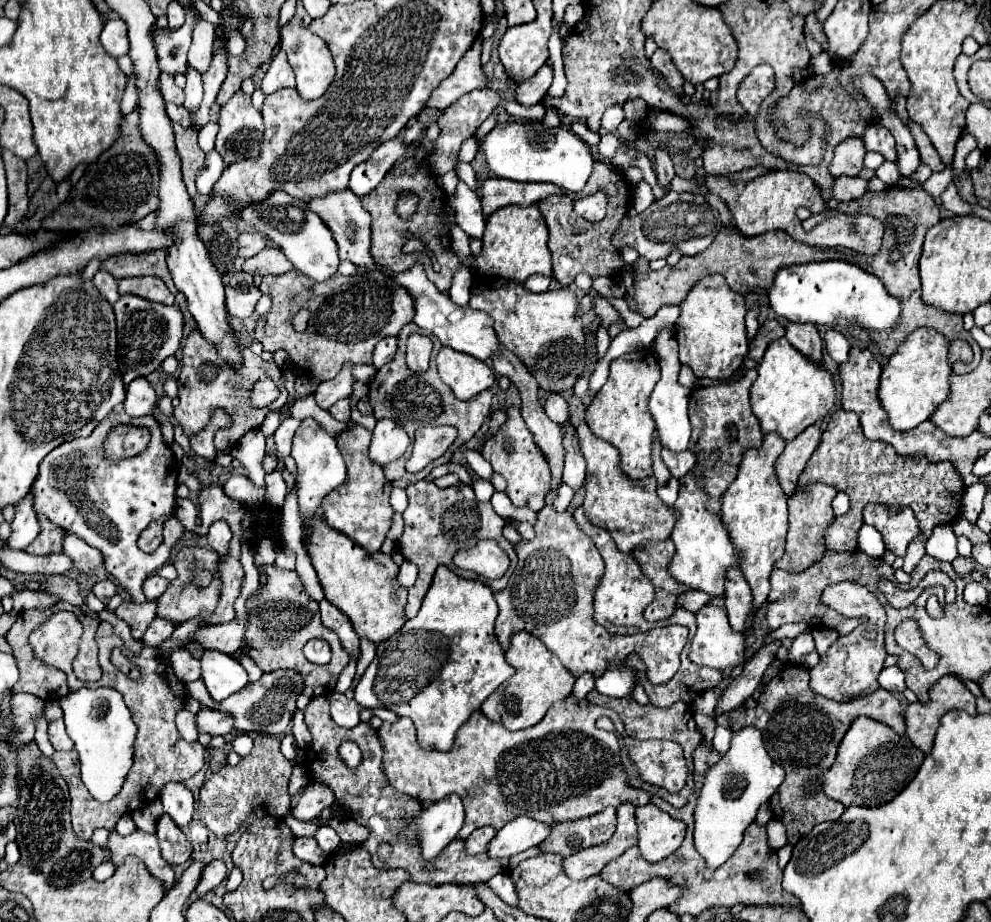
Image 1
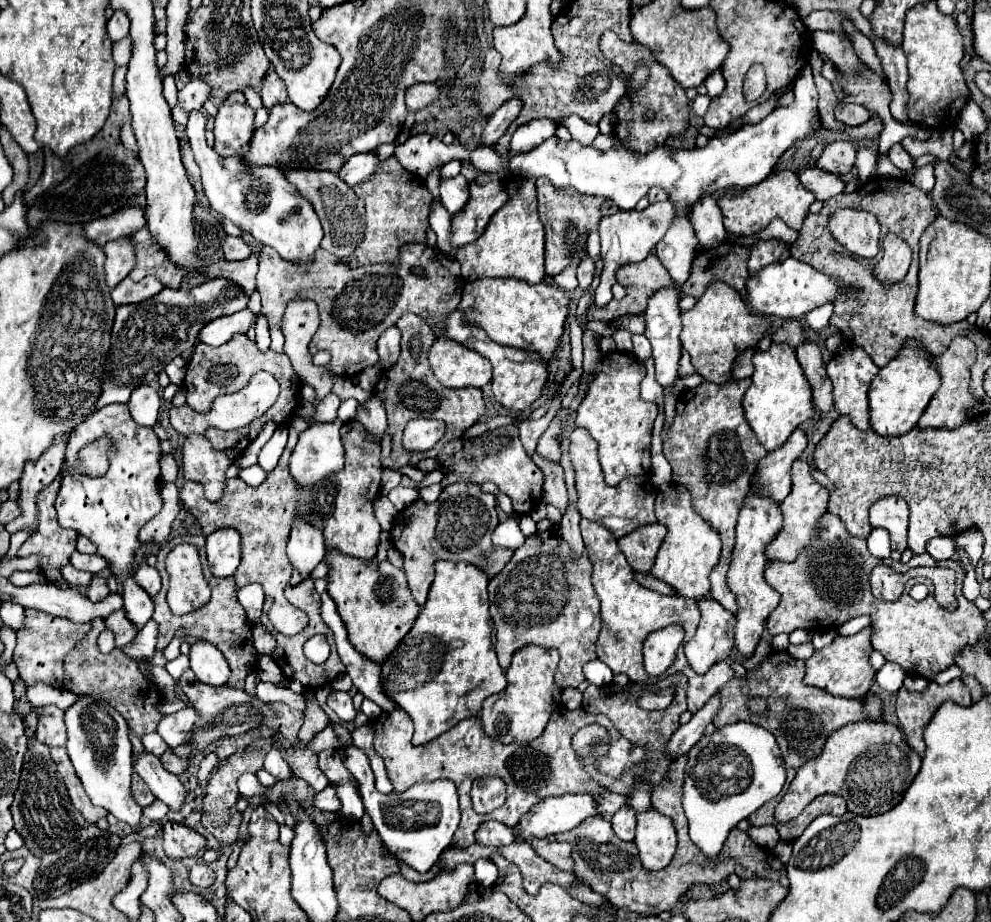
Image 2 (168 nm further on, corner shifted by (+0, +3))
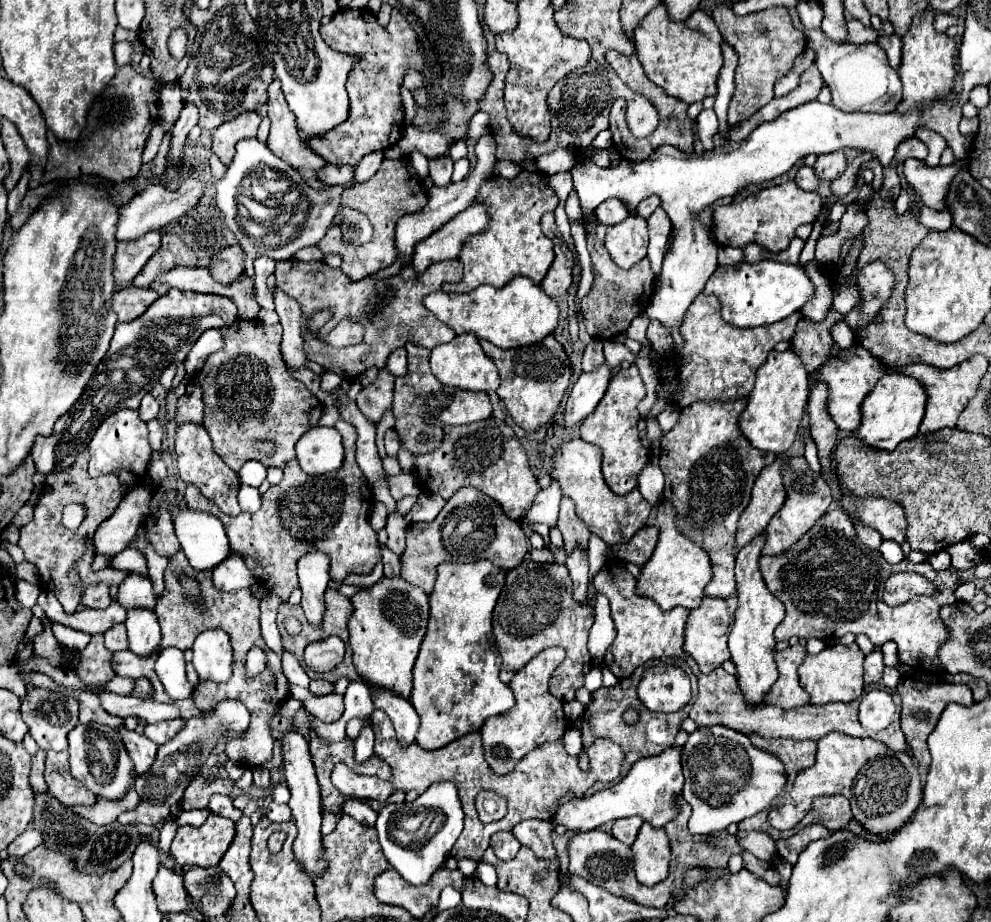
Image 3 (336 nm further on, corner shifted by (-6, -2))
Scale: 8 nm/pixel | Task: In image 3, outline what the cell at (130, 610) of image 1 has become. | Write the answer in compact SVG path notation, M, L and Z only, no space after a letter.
M116 624L116 628L110 628L104 632L104 644L110 652L120 652L128 650L128 640L126 640L126 628L124 624Z

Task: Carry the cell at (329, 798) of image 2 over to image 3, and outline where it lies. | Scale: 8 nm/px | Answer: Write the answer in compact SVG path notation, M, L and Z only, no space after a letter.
M354 798L346 800L344 812L350 814L354 820L358 820L362 826L374 826L374 822L378 818L378 814L368 804L364 804L360 800L354 800Z

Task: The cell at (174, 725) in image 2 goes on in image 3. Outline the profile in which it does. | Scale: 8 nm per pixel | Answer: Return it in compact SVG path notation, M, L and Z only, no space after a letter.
M168 720L168 722L156 722L156 724L146 724L144 726L144 736L150 738L156 744L164 744L168 738L176 736L176 730L180 730L180 724L184 720Z

